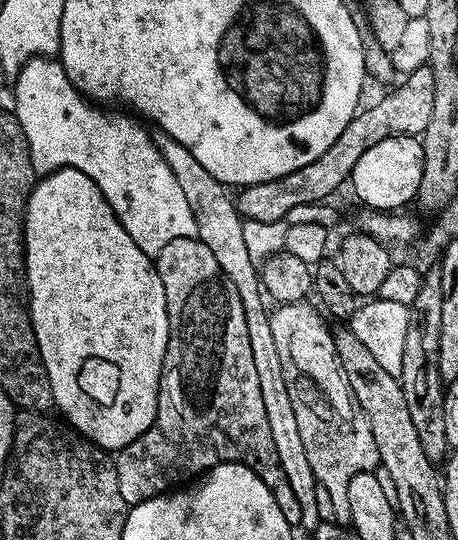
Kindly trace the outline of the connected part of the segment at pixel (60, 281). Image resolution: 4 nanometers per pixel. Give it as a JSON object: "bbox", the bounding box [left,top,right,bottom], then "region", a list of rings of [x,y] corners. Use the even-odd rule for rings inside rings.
{"bbox":[22,167,170,453],"region":[[[61,167],[56,172],[41,176],[35,182],[26,202],[26,226],[22,228],[22,242],[26,244],[26,290],[30,293],[30,320],[34,326],[36,345],[40,349],[44,369],[48,373],[48,381],[52,385],[54,407],[62,410],[61,418],[79,435],[86,436],[94,446],[101,447],[107,453],[117,453],[140,438],[154,424],[154,414],[158,411],[158,383],[162,379],[162,362],[168,345],[170,326],[164,281],[160,281],[155,260],[142,252],[136,241],[132,241],[132,237],[118,220],[118,214],[110,208],[104,193],[100,193],[96,181],[92,181],[88,173],[80,173],[80,169],[71,167]]]}

